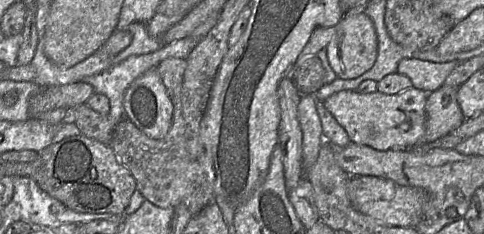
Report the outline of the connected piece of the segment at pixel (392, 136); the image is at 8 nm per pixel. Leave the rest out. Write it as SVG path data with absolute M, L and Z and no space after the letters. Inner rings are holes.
M411 87L396 95L340 91L323 101L325 108L346 131L350 142L378 151L410 150L421 145L425 134L427 95Z

